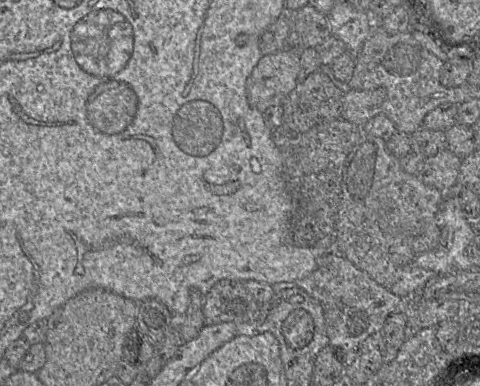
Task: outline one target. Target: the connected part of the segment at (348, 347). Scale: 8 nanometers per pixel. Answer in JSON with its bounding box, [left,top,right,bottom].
[295,252,402,366]

